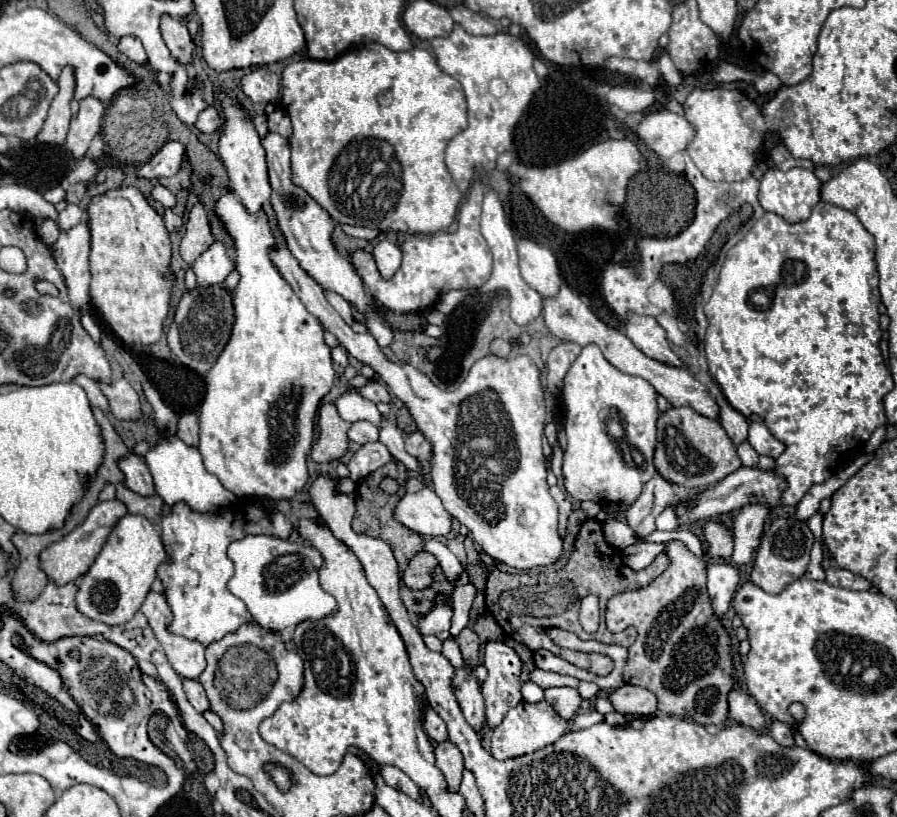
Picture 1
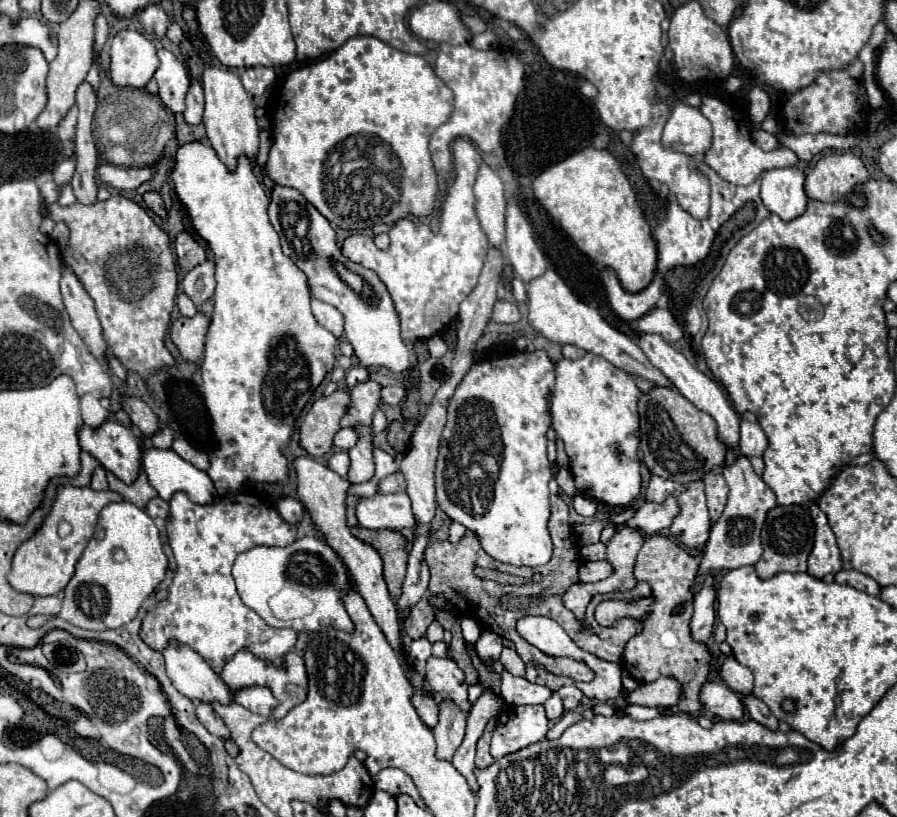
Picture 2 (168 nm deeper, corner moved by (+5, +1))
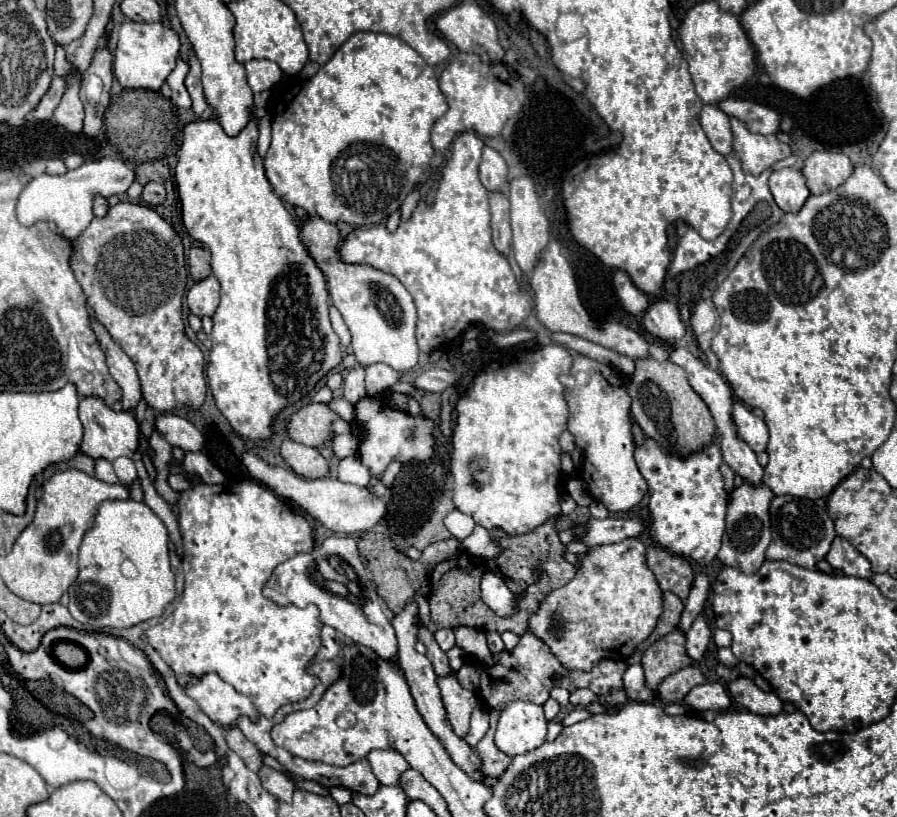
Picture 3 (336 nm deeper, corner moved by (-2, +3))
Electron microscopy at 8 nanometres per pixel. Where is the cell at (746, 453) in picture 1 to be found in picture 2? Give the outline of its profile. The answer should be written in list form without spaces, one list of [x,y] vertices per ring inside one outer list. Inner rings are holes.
[[[739,457],[731,467],[725,467],[723,477],[729,485],[729,499],[727,499],[727,505],[725,505],[721,517],[715,521],[715,525],[711,529],[711,537],[705,545],[697,577],[691,585],[693,595],[697,595],[701,591],[703,579],[713,569],[717,569],[717,571],[737,569],[737,567],[745,567],[745,565],[755,565],[761,559],[761,553],[763,553],[763,549],[761,549],[761,529],[763,529],[769,509],[773,509],[777,505],[775,503],[775,493],[753,471],[747,457]]]

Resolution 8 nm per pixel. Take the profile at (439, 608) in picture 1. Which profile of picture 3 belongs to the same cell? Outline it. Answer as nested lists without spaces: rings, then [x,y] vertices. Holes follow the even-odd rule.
[[[438,629],[438,631],[434,633],[434,637],[436,637],[436,641],[438,641],[438,645],[440,645],[442,651],[452,649],[454,643],[456,643],[456,639],[454,639],[454,631],[452,631],[452,629]]]

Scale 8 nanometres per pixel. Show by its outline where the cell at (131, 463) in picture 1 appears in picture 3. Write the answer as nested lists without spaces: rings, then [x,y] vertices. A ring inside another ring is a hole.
[[[84,397],[80,401],[80,421],[84,425],[84,439],[80,445],[80,451],[94,457],[94,459],[106,459],[106,461],[116,461],[118,457],[134,457],[134,453],[138,451],[138,423],[134,419],[132,413],[128,411],[120,411],[114,413],[110,407],[104,405],[102,399],[96,397]]]

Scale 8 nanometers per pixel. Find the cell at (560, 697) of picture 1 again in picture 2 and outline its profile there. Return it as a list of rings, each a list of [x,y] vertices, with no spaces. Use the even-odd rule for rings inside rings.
[[[553,693],[551,695],[551,699],[543,705],[545,707],[545,711],[547,711],[547,719],[549,721],[557,721],[561,715],[563,715],[563,701],[561,701],[561,697],[557,695],[557,693]]]

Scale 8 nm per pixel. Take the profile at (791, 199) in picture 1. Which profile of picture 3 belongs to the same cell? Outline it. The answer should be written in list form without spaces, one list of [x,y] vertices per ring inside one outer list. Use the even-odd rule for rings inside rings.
[[[798,169],[772,171],[768,185],[770,185],[770,193],[774,195],[774,201],[784,213],[798,213],[806,203],[806,199],[810,197],[806,179]]]

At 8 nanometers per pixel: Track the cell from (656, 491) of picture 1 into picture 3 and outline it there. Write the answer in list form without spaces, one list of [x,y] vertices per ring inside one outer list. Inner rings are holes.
[[[624,539],[622,543],[594,547],[590,549],[590,553],[578,555],[578,559],[582,561],[582,565],[576,577],[568,585],[552,591],[542,601],[540,609],[530,619],[530,631],[536,637],[544,639],[550,651],[568,669],[588,671],[600,659],[626,661],[636,645],[652,633],[662,613],[662,591],[646,565],[646,545],[640,539]]]

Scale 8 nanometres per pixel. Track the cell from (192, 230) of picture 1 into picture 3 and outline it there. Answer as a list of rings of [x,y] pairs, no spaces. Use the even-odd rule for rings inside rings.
[[[192,247],[188,251],[188,269],[190,269],[190,275],[196,281],[208,277],[212,273],[212,267],[210,267],[210,251],[206,247]]]

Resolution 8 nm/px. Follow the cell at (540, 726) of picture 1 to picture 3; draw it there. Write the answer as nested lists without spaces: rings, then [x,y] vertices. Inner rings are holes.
[[[510,703],[498,721],[496,745],[510,757],[532,751],[546,741],[548,721],[544,709],[534,703]]]

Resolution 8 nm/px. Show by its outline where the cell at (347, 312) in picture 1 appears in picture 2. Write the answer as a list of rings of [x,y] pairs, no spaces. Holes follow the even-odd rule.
[[[313,299],[311,307],[313,307],[315,319],[325,329],[329,329],[337,339],[341,339],[341,335],[343,335],[343,315],[335,307],[331,307],[331,305],[327,305],[327,303],[319,301],[319,299]]]

